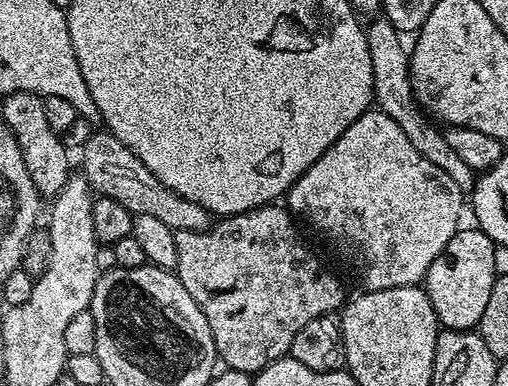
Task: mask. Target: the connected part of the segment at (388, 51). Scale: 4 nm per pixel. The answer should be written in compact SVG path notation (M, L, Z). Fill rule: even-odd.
M385 18L375 19L371 24L374 25L371 28L369 25L365 29L365 34L368 42L368 54L372 54L374 104L381 112L388 114L388 118L392 118L396 122L396 126L400 126L405 140L412 142L412 146L416 146L416 150L420 150L420 154L424 158L428 158L428 162L432 162L432 166L440 166L440 170L444 170L444 174L448 174L448 178L452 178L452 182L456 182L458 188L463 190L473 189L476 179L474 169L468 167L454 153L452 146L448 146L445 135L441 131L437 132L425 120L427 117L414 98L410 86L410 57L407 49L402 49L403 37L392 26L392 22L388 22Z

